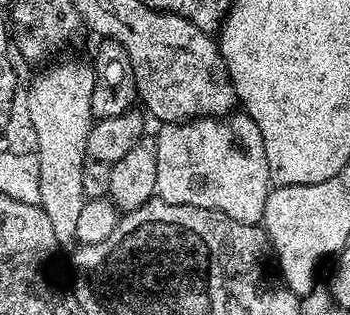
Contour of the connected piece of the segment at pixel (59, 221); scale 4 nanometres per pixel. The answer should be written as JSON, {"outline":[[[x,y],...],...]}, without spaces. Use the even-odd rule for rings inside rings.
{"outline":[[[66,59],[63,63],[51,62],[43,66],[34,84],[30,87],[30,127],[34,130],[33,150],[38,156],[40,165],[40,205],[44,213],[48,213],[48,221],[52,221],[52,229],[56,229],[59,244],[75,242],[76,221],[80,218],[80,209],[87,197],[81,185],[82,171],[85,169],[88,156],[88,133],[92,126],[92,89],[96,82],[94,68],[89,62],[81,63],[78,59]]]}

